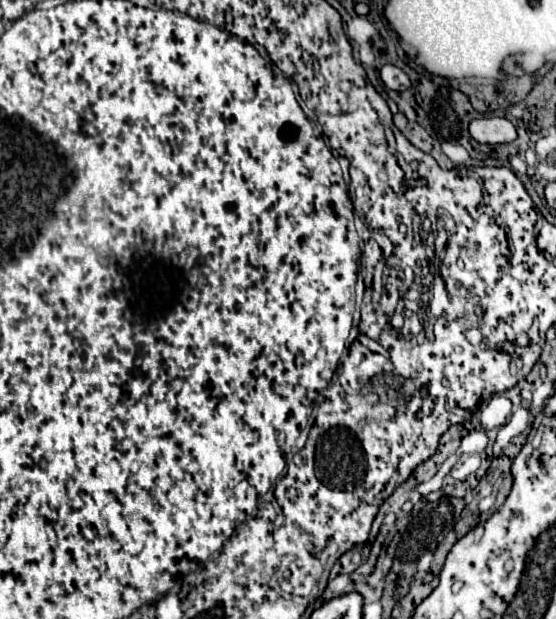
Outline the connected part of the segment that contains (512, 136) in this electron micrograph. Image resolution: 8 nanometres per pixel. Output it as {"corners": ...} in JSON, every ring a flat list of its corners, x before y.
{"corners":[[479,118,469,126,471,136,481,144,509,144,517,140,515,126,507,118]]}

